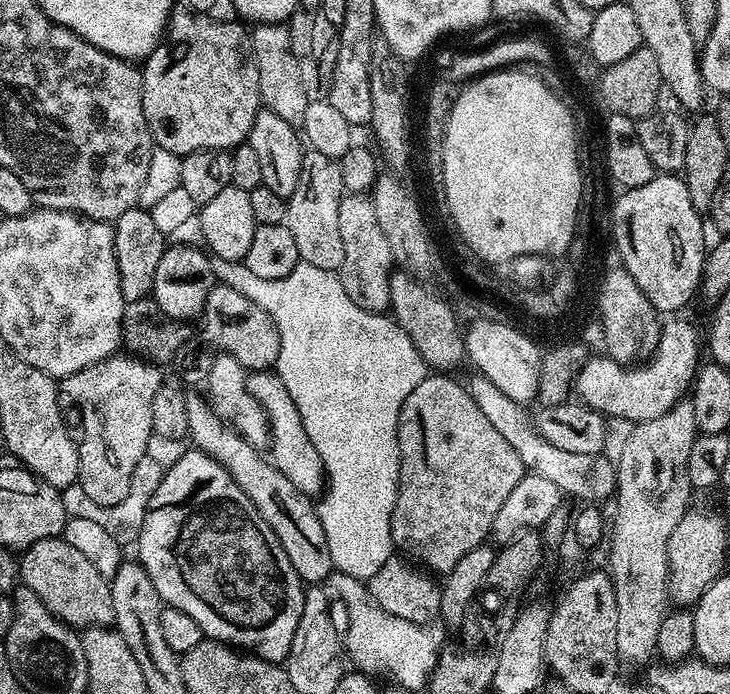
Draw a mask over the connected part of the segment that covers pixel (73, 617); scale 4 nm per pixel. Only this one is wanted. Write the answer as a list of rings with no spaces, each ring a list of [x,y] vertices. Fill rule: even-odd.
[[[60,536],[42,538],[24,549],[19,557],[19,583],[25,588],[34,590],[42,602],[46,602],[46,610],[54,614],[62,623],[68,624],[77,630],[86,628],[107,628],[114,621],[114,598],[112,597],[112,585],[98,569],[91,564],[84,555],[70,542],[66,542]]]

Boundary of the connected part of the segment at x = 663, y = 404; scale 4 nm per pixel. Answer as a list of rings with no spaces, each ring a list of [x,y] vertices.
[[[680,318],[669,319],[672,321],[669,324],[667,321],[661,327],[655,354],[635,366],[619,364],[608,354],[593,355],[576,376],[575,395],[589,408],[608,418],[625,416],[631,422],[639,422],[658,418],[658,414],[666,414],[666,410],[685,399],[696,378],[696,370],[702,363],[702,340],[696,337],[695,326],[676,319]]]

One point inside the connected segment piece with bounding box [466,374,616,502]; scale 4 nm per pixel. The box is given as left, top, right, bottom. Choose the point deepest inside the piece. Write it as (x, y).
(585, 477)

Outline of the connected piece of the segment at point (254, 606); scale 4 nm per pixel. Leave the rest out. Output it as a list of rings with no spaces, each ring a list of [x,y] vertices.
[[[185,450],[182,458],[174,462],[174,466],[165,468],[162,482],[158,482],[158,490],[154,490],[154,498],[150,498],[150,506],[146,510],[146,518],[142,522],[140,537],[136,540],[134,551],[138,555],[138,563],[144,567],[146,574],[150,574],[150,582],[154,582],[154,590],[158,590],[161,601],[169,609],[177,608],[185,612],[198,627],[203,635],[210,640],[217,640],[219,644],[227,644],[237,650],[243,650],[253,656],[260,656],[271,664],[280,664],[288,659],[291,644],[294,642],[295,631],[298,630],[299,619],[302,618],[305,585],[298,578],[294,566],[290,566],[290,558],[286,558],[286,550],[282,550],[282,542],[274,534],[270,526],[266,526],[266,518],[258,514],[254,502],[242,494],[238,482],[230,478],[230,474],[217,460],[210,458],[199,450]]]

